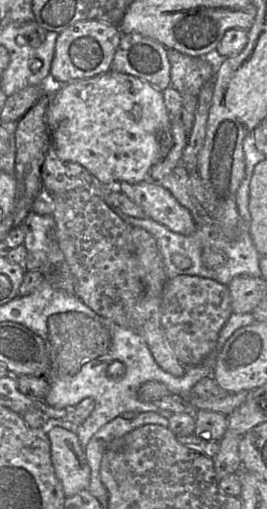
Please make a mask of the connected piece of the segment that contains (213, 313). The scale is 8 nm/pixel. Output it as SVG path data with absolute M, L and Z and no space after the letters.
M179 275L165 284L161 298L161 327L175 356L185 367L200 365L216 349L219 333L232 314L229 289L215 280Z

